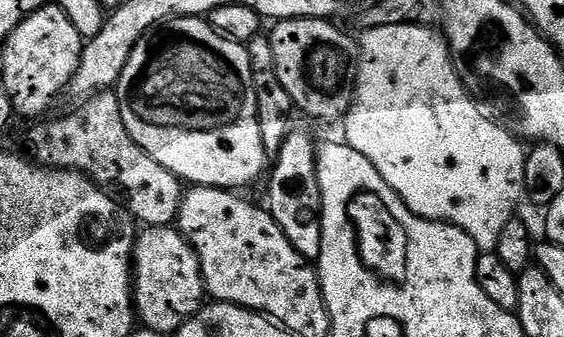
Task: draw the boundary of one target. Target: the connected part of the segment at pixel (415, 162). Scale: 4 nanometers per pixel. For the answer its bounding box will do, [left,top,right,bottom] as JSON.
[344,24,527,253]

